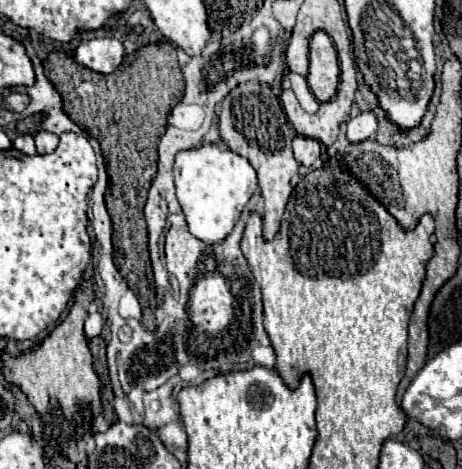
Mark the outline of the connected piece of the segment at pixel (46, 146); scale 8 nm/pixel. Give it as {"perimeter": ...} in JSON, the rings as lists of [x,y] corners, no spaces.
{"perimeter":[[[40,131],[34,139],[36,139],[36,151],[38,151],[40,155],[48,155],[48,153],[54,153],[54,151],[56,151],[58,137],[56,137],[54,133]]]}

